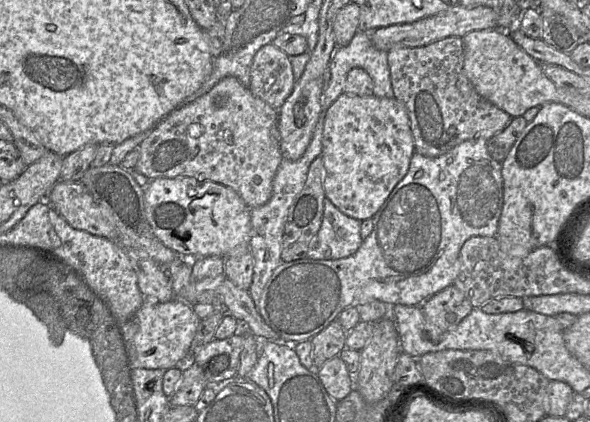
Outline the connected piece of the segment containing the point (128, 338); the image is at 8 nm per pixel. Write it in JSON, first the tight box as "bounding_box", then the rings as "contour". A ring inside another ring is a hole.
{"bounding_box":[121,298,200,370],"contour":[[[145,298],[134,316],[121,324],[131,369],[168,370],[182,366],[191,356],[191,344],[200,321],[192,305],[180,299],[160,302],[155,298]]]}

